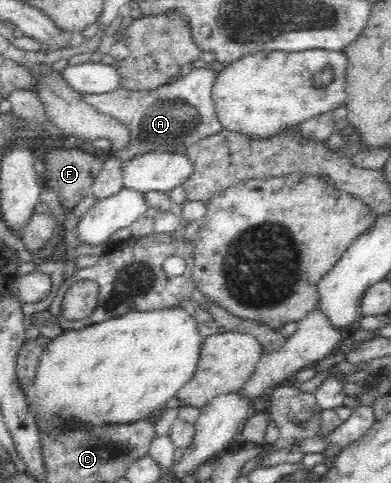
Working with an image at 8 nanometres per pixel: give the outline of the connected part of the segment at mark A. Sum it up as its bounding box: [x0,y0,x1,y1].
[82,68,222,162]

